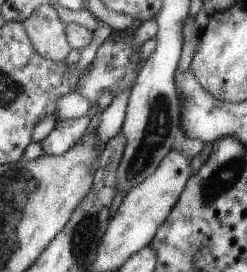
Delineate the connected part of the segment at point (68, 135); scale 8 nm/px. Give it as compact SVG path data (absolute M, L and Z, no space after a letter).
M85 114L77 118L67 118L55 124L52 130L39 142L42 152L48 155L60 155L82 136L89 124L89 117Z

